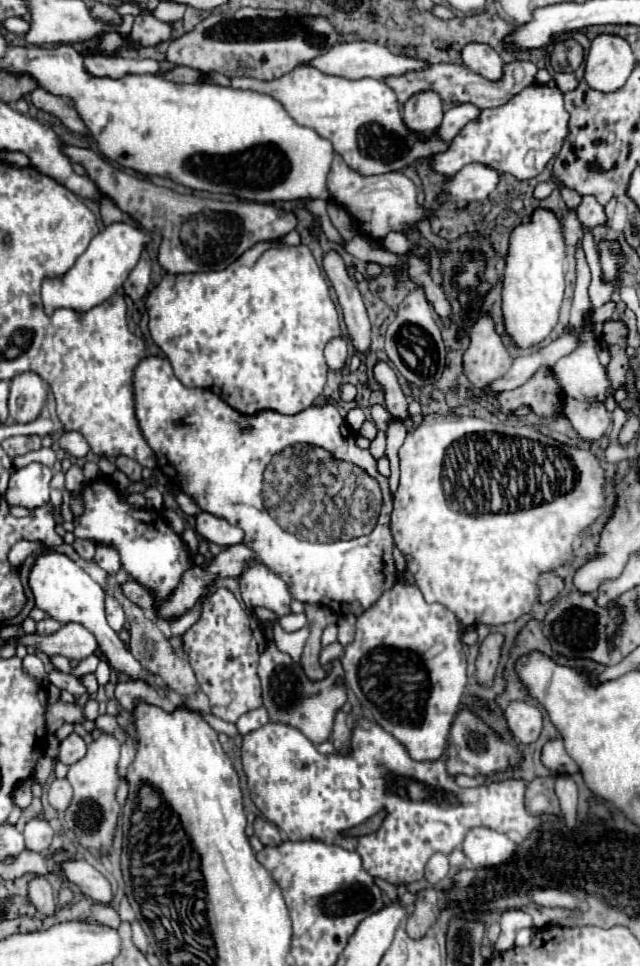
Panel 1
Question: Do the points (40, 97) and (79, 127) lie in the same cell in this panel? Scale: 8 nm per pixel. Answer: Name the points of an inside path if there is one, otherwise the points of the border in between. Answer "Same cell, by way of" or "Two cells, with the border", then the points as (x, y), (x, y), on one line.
Same cell, by way of (62, 113)

